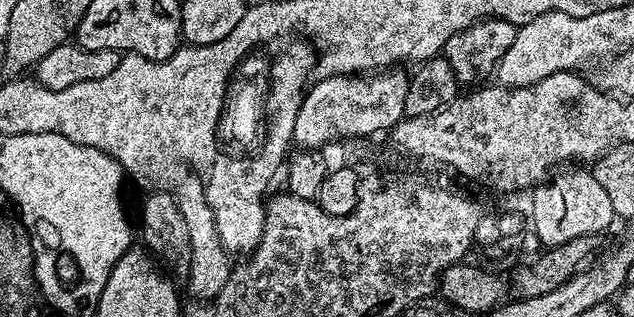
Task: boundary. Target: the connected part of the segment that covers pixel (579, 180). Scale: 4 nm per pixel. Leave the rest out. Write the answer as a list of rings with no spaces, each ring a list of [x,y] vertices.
[[[564,168],[553,173],[547,182],[540,183],[531,191],[532,226],[541,247],[549,248],[566,244],[577,238],[591,239],[592,234],[600,234],[611,222],[616,213],[610,204],[610,196],[598,184],[595,173],[588,168]]]

